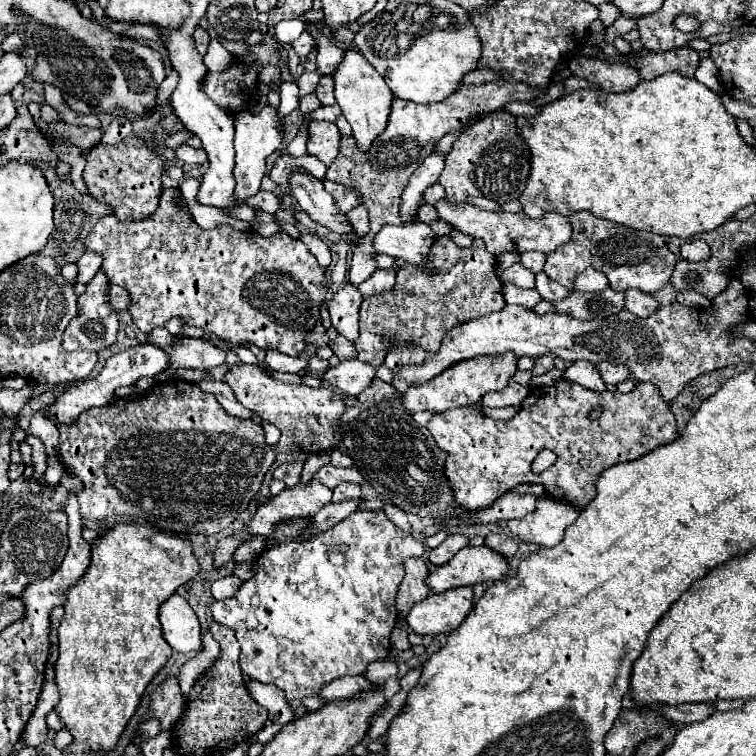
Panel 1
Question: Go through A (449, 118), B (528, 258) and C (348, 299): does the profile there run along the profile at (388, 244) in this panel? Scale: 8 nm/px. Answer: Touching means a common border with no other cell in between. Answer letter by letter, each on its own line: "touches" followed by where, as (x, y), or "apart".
A: touches (379, 230)
B: apart
C: apart

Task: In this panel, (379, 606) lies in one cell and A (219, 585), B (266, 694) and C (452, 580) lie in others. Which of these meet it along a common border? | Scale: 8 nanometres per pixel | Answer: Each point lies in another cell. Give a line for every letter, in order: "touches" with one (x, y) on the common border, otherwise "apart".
A: touches (232, 595)
B: touches (272, 684)
C: apart

